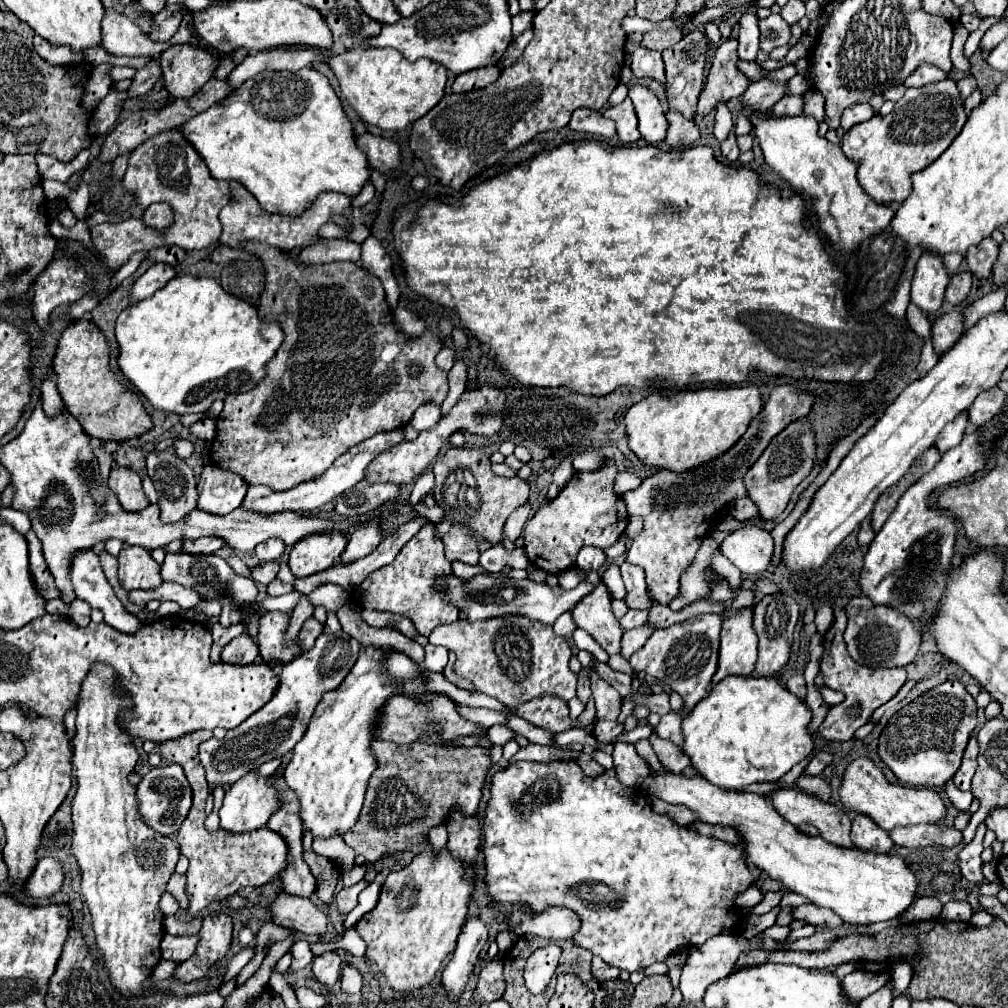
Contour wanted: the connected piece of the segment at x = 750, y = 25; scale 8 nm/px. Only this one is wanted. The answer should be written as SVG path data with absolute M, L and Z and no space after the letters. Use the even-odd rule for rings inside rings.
M745 12L739 20L737 54L740 59L755 61L759 52L759 20L755 14Z

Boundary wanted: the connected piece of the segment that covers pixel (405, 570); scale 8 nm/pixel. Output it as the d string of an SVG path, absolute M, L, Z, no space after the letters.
M429 522L401 548L401 552L389 566L371 572L371 576L363 580L357 592L351 592L351 600L359 608L373 608L373 610L403 614L411 618L419 634L429 636L437 624L455 622L459 618L459 610L447 604L443 594L437 590L437 584L433 578L439 574L451 574L451 564L445 558L443 542L435 538L435 524Z

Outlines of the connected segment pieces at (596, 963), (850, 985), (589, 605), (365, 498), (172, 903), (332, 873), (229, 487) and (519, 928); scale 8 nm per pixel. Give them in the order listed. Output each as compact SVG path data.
M597 956L593 958L593 966L591 966L591 974L595 980L605 982L605 980L615 980L619 978L619 968L613 968L609 964L605 964L603 960L599 960Z
M855 970L851 974L847 974L841 980L841 988L843 988L843 996L849 1002L859 1002L865 996L873 994L875 990L879 990L881 986L885 986L889 982L889 974L875 974L869 970Z
M599 582L591 594L581 598L573 608L571 616L575 624L587 630L607 654L617 654L621 648L623 628L611 612L611 598L603 582Z
M391 482L353 488L335 500L335 512L341 516L347 516L347 518L367 516L373 510L381 508L383 504L395 500L399 496L399 490L401 488Z
M165 892L165 894L161 896L159 908L161 908L161 912L163 912L165 916L169 916L169 914L175 914L175 912L179 910L179 904L177 904L177 900L175 900L169 892Z
M305 850L303 858L305 858L307 866L311 868L313 876L319 882L317 884L317 896L319 896L319 900L325 902L325 904L329 904L331 898L333 898L333 890L335 890L335 882L337 882L339 870L335 868L335 864L329 858L319 856L313 850Z
M205 466L197 484L197 508L203 512L211 512L223 516L241 506L241 500L247 492L247 484L241 476L215 468Z
M547 908L543 914L529 916L525 912L513 912L507 924L517 936L537 934L551 940L571 940L581 928L579 916L567 908Z

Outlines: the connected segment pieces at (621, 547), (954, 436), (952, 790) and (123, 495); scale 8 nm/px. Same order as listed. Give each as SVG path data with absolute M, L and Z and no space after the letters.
M621 536L613 546L609 546L609 548L605 548L603 550L605 552L605 556L609 558L609 560L615 560L615 558L619 558L619 556L623 556L623 552L625 552L625 536Z
M963 410L963 412L959 412L959 416L955 416L955 420L951 420L951 424L947 424L947 428L943 428L935 446L941 452L947 452L947 450L959 446L965 436L967 426L969 426L969 414L967 414L967 410Z
M951 780L947 782L947 796L949 796L951 804L953 804L955 808L959 808L961 812L969 810L971 800L973 800L973 794L971 794L971 792L961 792L959 788L955 788L955 786L953 786L953 782L951 782Z
M113 468L109 474L109 488L129 512L141 512L149 500L141 488L141 476L131 468Z

